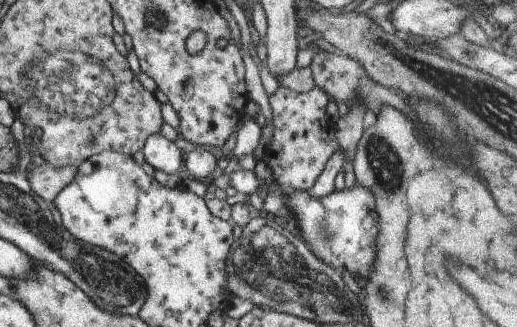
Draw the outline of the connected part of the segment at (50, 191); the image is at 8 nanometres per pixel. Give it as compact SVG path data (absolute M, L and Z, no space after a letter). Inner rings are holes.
M44 162L40 166L34 166L31 172L26 168L25 175L35 194L51 203L55 196L73 181L76 171L77 168L72 165L55 167Z

